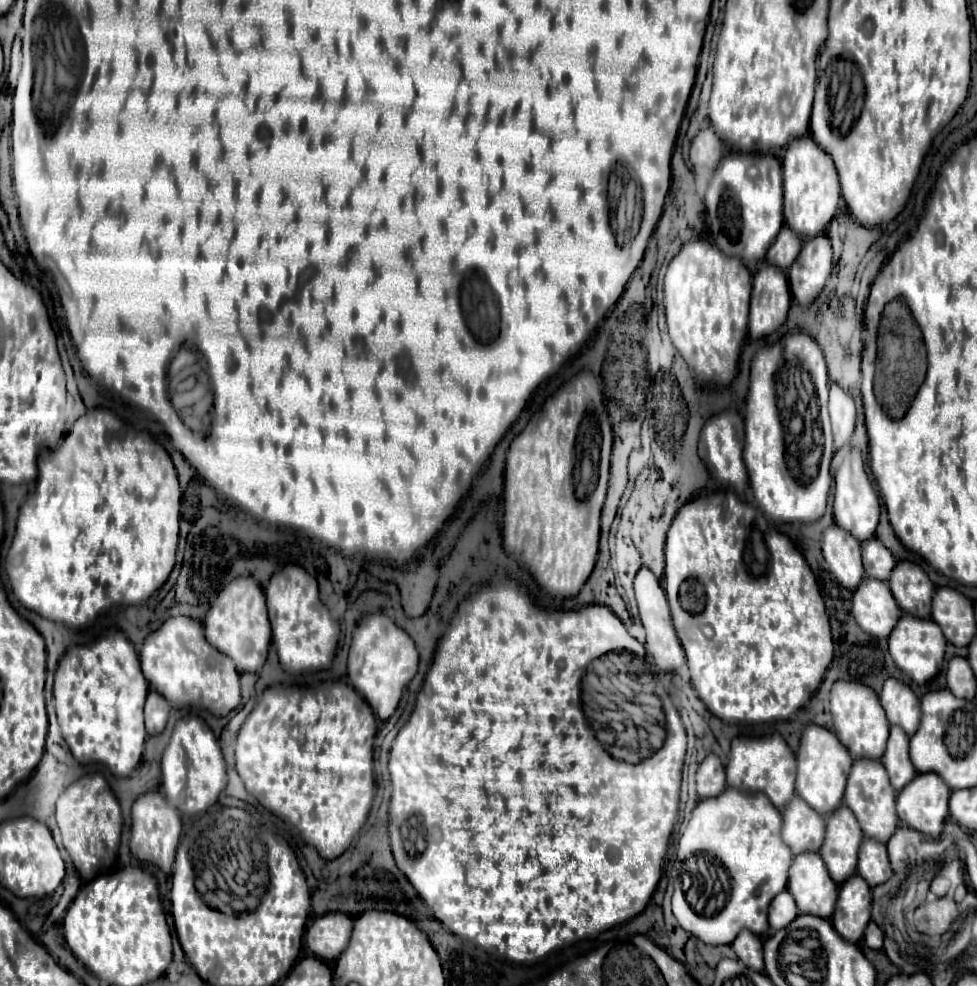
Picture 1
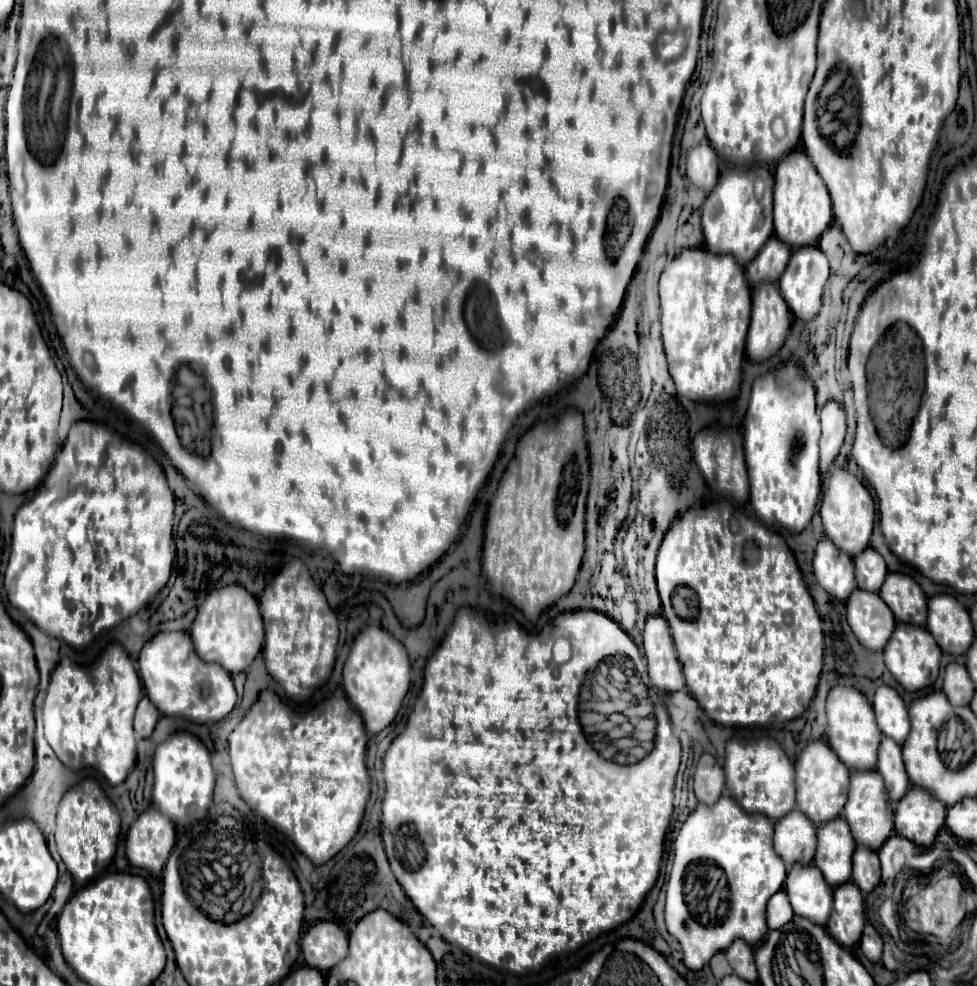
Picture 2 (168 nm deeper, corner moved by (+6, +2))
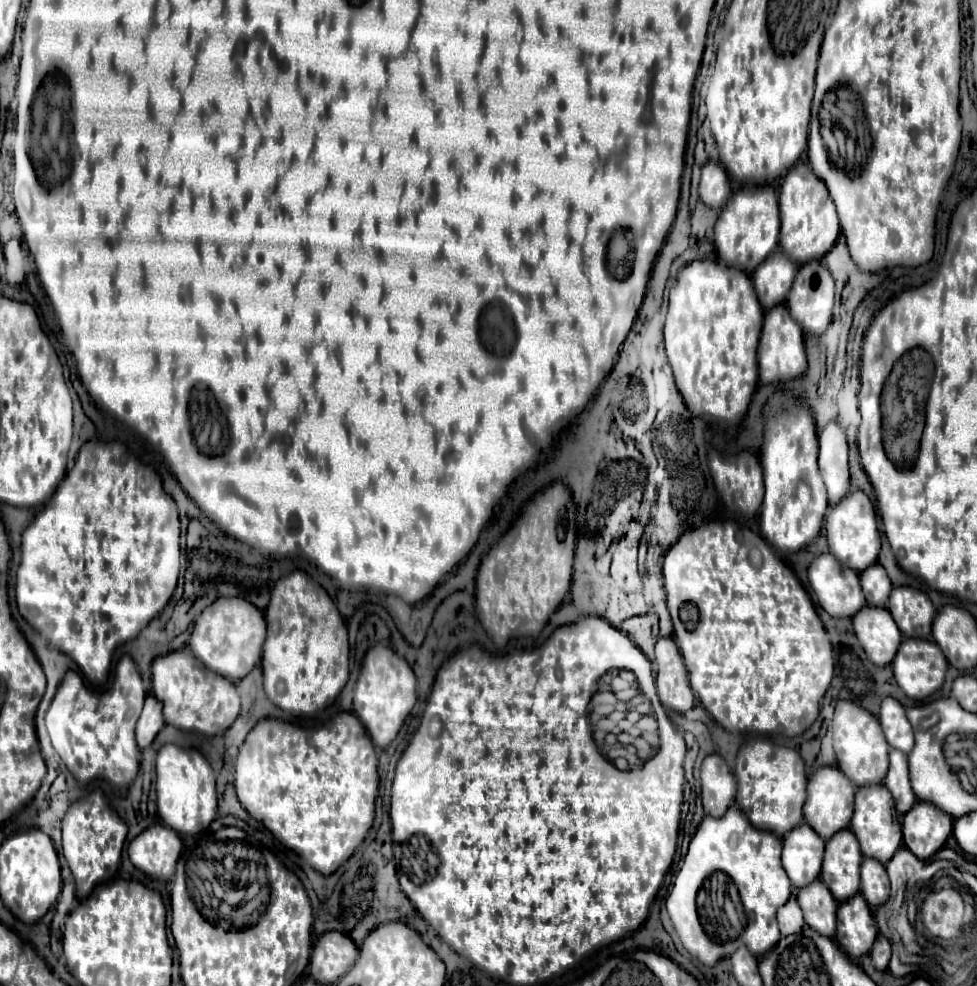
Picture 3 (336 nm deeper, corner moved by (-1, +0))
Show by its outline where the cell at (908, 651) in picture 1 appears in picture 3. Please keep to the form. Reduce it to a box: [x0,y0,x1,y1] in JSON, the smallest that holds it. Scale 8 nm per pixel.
[891,639,947,699]

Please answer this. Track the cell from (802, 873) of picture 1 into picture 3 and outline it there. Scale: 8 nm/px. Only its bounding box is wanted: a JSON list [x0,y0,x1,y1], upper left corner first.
[797,879,837,937]

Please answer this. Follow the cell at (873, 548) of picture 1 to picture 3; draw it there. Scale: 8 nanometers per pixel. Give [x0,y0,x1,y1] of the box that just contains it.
[859,563,893,607]

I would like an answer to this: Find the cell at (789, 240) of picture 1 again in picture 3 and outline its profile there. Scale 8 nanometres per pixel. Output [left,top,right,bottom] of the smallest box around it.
[753,251,797,311]

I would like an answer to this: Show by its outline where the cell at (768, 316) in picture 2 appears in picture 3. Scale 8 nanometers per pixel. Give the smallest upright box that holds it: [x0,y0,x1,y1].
[759,305,807,385]

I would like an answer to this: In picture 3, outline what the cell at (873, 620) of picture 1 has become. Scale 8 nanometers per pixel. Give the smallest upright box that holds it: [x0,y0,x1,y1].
[853,605,901,667]

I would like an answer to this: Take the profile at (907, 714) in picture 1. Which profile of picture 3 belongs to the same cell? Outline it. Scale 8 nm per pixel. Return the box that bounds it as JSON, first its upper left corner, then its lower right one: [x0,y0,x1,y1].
[879,697,915,755]

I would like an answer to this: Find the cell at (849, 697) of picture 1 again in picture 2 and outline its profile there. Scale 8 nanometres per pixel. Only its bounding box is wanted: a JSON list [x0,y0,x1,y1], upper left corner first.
[826,685,884,769]

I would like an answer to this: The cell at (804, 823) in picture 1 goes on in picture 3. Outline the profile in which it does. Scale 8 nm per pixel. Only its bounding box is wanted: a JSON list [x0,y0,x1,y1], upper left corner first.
[781,823,825,889]

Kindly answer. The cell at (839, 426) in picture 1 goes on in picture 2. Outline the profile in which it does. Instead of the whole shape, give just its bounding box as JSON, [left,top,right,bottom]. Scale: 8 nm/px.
[820,399,846,473]

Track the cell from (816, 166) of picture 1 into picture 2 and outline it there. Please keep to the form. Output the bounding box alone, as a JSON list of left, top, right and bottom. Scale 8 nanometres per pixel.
[774,151,832,247]

